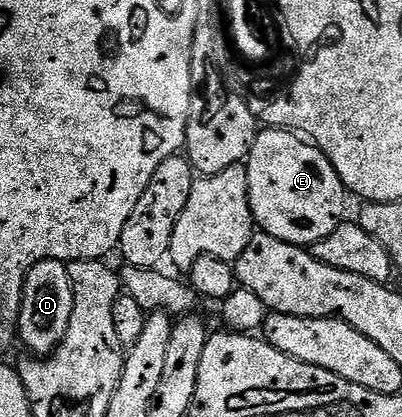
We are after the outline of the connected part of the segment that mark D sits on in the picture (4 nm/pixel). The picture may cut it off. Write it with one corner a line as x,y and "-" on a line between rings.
40,261
25,277
21,296
21,314
17,317
19,341
33,355
48,355
67,333
72,317
72,283
69,267
63,261

